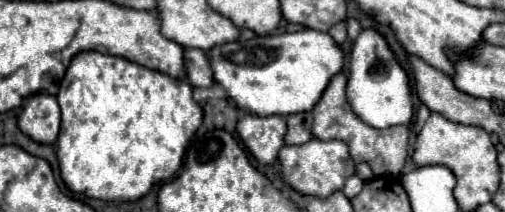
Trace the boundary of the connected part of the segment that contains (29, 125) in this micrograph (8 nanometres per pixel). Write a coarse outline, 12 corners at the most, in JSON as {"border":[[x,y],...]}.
{"border":[[32,95],[18,127],[36,143],[54,143],[60,129],[56,97]]}

